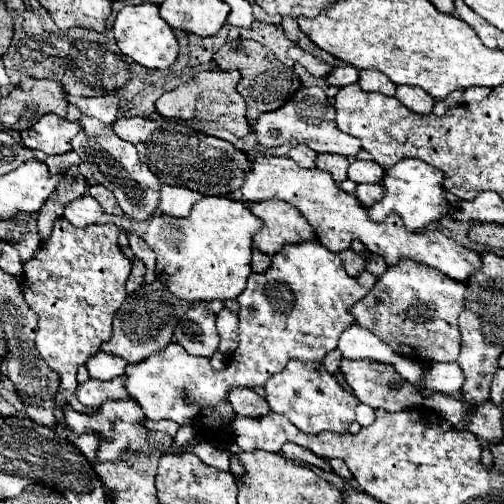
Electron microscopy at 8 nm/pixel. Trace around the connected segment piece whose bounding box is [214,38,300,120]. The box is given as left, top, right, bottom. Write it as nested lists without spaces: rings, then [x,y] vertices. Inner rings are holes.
[[[232,40],[226,42],[216,54],[214,54],[214,62],[224,70],[224,68],[236,68],[240,70],[242,78],[238,82],[238,92],[244,96],[246,104],[248,104],[248,118],[256,120],[260,114],[264,112],[274,112],[280,106],[284,106],[300,88],[300,78],[296,76],[296,72],[286,66],[284,62],[280,62],[274,52],[266,46],[262,46],[256,40]]]

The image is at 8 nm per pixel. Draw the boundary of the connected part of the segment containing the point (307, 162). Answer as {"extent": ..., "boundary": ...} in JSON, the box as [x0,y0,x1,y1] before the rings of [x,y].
{"extent":[288,144,316,168],"boundary":[[[296,144],[296,146],[292,146],[292,150],[288,152],[288,156],[290,156],[296,164],[300,164],[302,168],[314,168],[314,166],[316,166],[316,164],[314,164],[314,160],[316,160],[316,152],[310,150],[310,148],[304,146],[304,144]]]}

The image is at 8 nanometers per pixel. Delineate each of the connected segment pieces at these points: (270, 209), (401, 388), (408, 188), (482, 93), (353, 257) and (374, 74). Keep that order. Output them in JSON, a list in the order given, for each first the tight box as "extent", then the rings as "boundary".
[{"extent":[248,200,316,256],"boundary":[[[282,200],[248,202],[248,208],[264,222],[262,230],[254,236],[254,246],[268,256],[274,256],[286,244],[300,244],[316,238],[306,218]]]},{"extent":[340,358,424,412],"boundary":[[[344,358],[340,362],[340,372],[356,398],[372,408],[382,408],[388,412],[398,412],[398,410],[408,410],[424,404],[424,396],[416,384],[408,384],[390,364],[380,364],[374,360],[348,360]]]},{"extent":[368,160,448,230],"boundary":[[[400,160],[394,164],[388,172],[386,178],[382,180],[382,186],[386,188],[386,194],[380,202],[368,209],[368,215],[372,220],[384,220],[390,212],[398,212],[410,230],[422,230],[426,228],[432,220],[440,220],[448,212],[448,198],[442,188],[444,174],[420,160]]]},{"extent":[464,88,492,102],"boundary":[[[468,88],[468,90],[464,90],[464,102],[480,102],[490,92],[492,92],[490,88]]]},{"extent":[340,248,366,278],"boundary":[[[348,248],[348,250],[340,252],[340,258],[344,262],[344,268],[346,268],[348,276],[356,278],[356,276],[362,274],[364,264],[366,264],[366,254],[356,254],[352,248]]]},{"extent":[358,70,396,96],"boundary":[[[360,70],[358,84],[366,92],[380,92],[384,96],[394,96],[396,94],[396,86],[378,70]]]}]

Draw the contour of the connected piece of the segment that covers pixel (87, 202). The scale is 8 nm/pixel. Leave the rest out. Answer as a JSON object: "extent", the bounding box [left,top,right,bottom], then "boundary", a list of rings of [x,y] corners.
{"extent":[62,196,102,228],"boundary":[[[80,196],[78,200],[72,200],[64,206],[62,218],[66,218],[76,228],[86,228],[88,224],[96,224],[102,216],[100,204],[92,196]]]}

